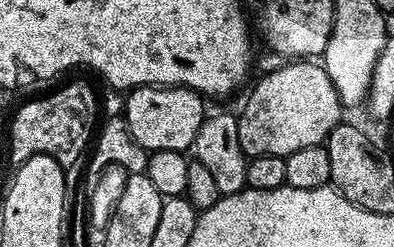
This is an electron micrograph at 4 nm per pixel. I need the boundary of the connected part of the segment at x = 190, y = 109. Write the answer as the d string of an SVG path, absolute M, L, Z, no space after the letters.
M134 87L127 92L122 117L138 145L153 151L187 152L195 144L198 129L206 118L205 100L188 87Z

